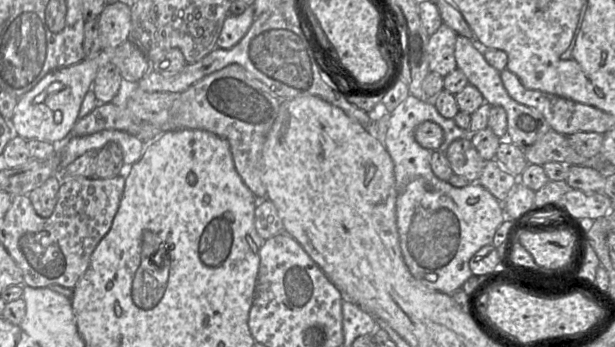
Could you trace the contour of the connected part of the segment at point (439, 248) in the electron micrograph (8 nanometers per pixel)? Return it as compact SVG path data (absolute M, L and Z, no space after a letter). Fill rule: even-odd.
M409 95L390 114L389 125L384 135L383 145L389 153L393 165L397 190L396 223L399 243L404 262L411 275L429 289L451 295L473 275L469 267L471 257L483 246L492 244L497 228L505 220L503 204L478 182L457 188L448 181L436 177L431 169L431 150L420 146L415 138L415 128L424 121L433 121L443 130L444 138L437 149L446 153L449 145L456 139L469 138L472 132L457 126L454 119L443 117L432 101L421 101Z

